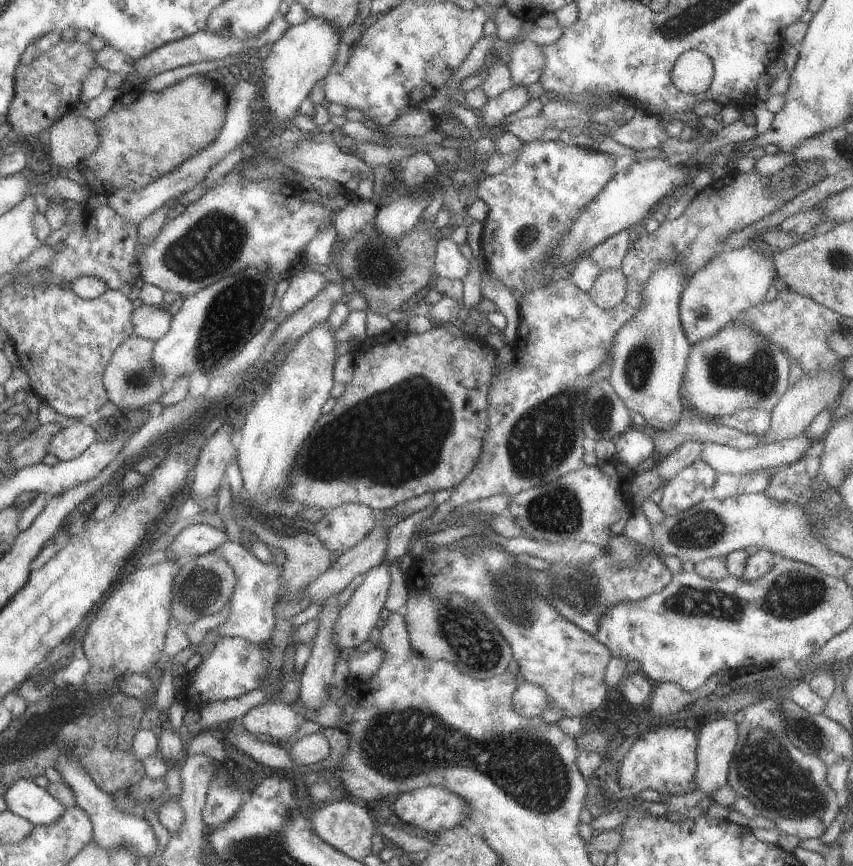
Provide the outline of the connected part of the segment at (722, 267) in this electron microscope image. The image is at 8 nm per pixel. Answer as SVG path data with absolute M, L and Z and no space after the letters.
M745 244L739 250L727 248L715 254L705 266L701 266L693 276L689 276L687 286L681 292L679 316L689 344L717 334L723 326L735 322L749 308L761 304L775 276L777 274L773 260L767 258L759 244Z

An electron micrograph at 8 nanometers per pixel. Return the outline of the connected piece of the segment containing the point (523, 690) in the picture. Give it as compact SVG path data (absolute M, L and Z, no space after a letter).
M521 682L517 686L517 690L513 692L513 698L511 698L511 704L525 718L537 718L543 714L543 710L547 710L551 706L545 690L535 684L529 684L529 682Z

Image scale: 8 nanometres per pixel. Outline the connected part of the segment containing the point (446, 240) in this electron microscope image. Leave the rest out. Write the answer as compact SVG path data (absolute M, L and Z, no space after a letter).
M441 236L433 254L433 274L449 280L463 280L469 272L469 262L461 256L459 248L449 236Z

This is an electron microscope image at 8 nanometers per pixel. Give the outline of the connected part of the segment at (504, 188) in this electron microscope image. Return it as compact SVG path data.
M533 140L531 144L525 144L521 148L521 152L517 154L517 160L509 168L493 176L483 174L475 188L475 196L477 200L483 200L489 206L489 212L481 230L481 240L479 240L479 248L485 258L485 264L487 268L491 268L489 274L497 278L503 286L507 286L511 292L519 290L523 294L533 290L535 286L543 286L549 280L547 276L541 276L539 272L545 264L543 262L545 254L557 242L561 232L571 224L577 212L589 200L593 200L599 194L599 190L615 176L611 172L613 162L615 158L609 158L605 154L597 154L591 150L583 150L579 146L565 144L561 140L551 140L551 142Z

